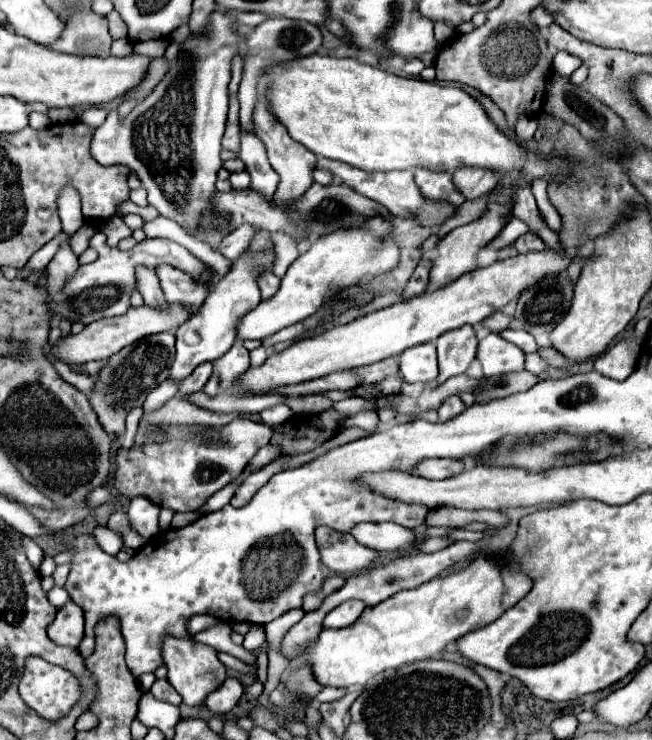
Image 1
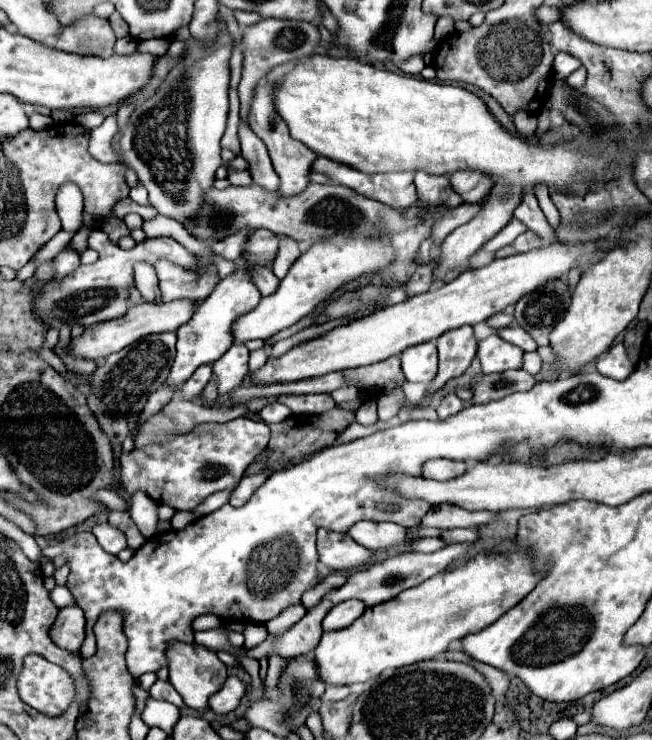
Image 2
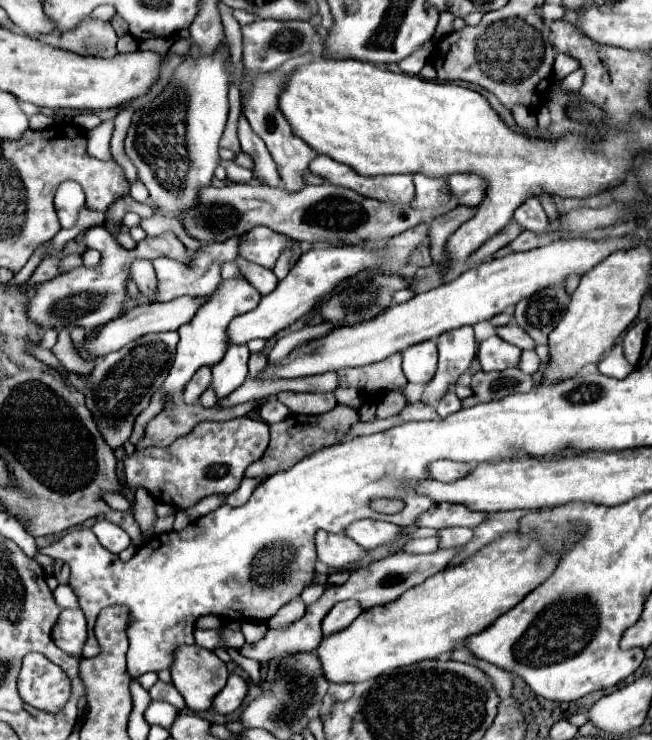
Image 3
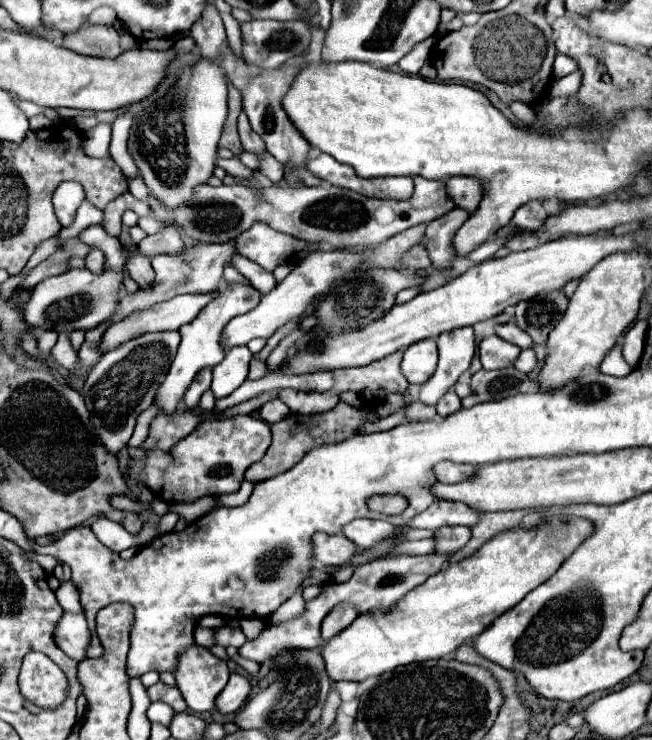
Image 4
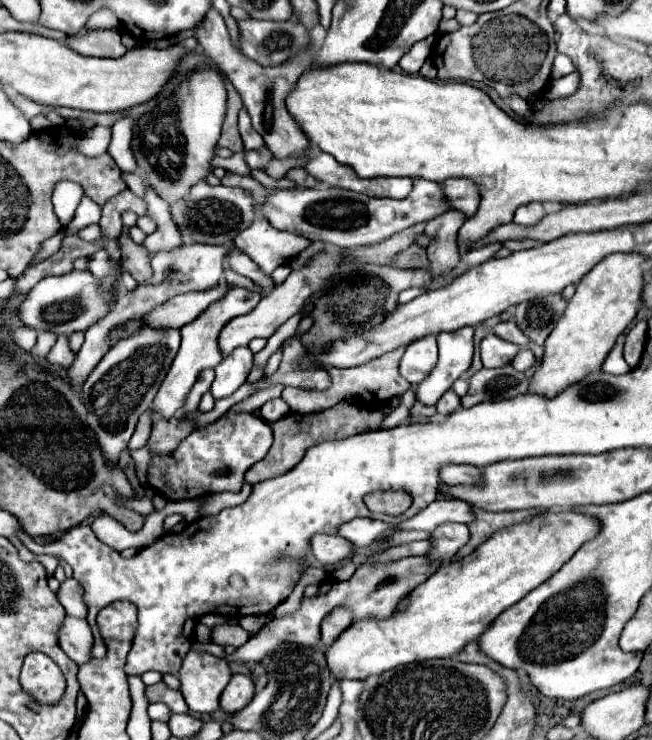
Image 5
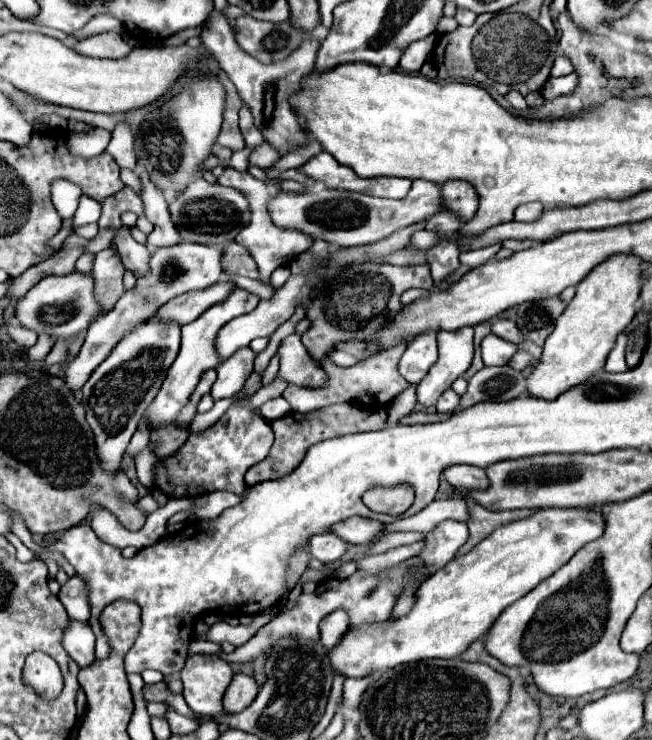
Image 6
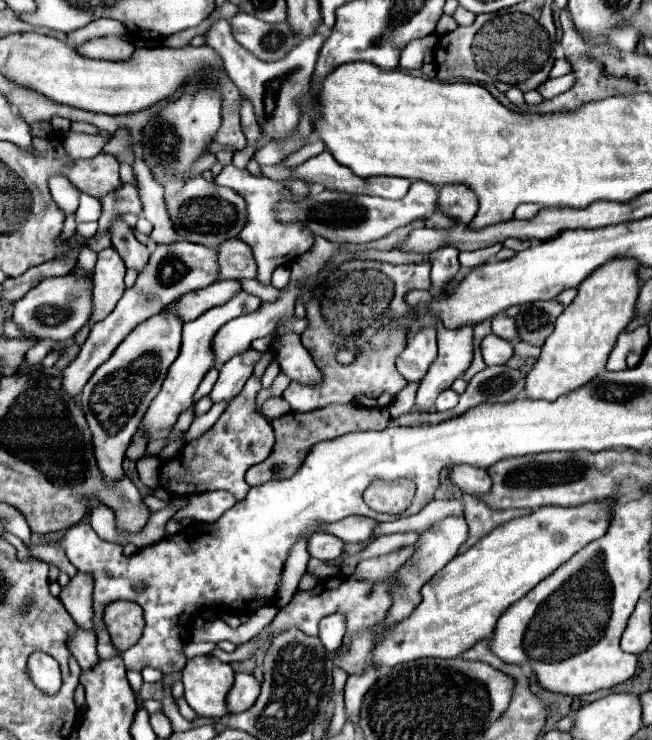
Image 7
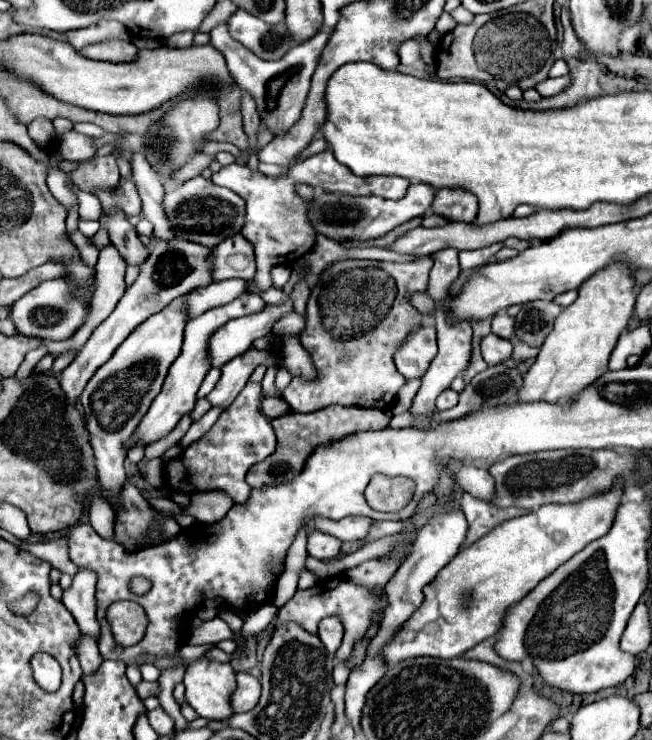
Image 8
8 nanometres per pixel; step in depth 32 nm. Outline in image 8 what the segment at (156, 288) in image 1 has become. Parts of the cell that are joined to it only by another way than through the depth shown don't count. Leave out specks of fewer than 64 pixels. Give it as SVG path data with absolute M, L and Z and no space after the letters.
M114 210L110 214L108 234L128 266L142 266L150 256L148 248L138 240L136 228L126 220L126 216L120 210Z

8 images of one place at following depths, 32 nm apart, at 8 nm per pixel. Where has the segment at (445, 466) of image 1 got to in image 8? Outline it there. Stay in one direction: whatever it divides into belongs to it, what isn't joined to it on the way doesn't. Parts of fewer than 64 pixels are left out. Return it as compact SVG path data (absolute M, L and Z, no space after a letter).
M462 464L454 472L454 480L456 480L456 484L464 492L468 492L468 494L472 494L472 496L476 496L480 500L490 500L492 498L494 480L492 480L490 472L484 470L484 468L476 468L476 466L470 466L470 464Z

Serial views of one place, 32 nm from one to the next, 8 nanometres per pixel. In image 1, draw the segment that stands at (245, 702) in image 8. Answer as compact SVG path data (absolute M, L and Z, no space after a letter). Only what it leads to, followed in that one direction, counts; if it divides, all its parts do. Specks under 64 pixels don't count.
M226 678L226 682L220 688L216 688L206 696L204 706L214 714L226 714L238 704L242 694L244 694L242 684L236 678Z

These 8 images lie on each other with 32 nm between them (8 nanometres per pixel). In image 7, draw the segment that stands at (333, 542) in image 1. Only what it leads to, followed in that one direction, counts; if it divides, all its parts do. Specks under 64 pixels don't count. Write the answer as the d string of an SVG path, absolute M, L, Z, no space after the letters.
M316 532L308 538L308 552L312 558L318 558L322 562L334 562L342 556L344 542L334 534Z

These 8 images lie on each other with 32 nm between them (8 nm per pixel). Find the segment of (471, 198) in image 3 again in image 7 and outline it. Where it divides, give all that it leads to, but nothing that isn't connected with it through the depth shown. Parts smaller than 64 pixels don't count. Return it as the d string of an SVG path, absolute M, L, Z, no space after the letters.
M446 184L440 188L440 212L468 224L478 212L478 196L464 184Z

